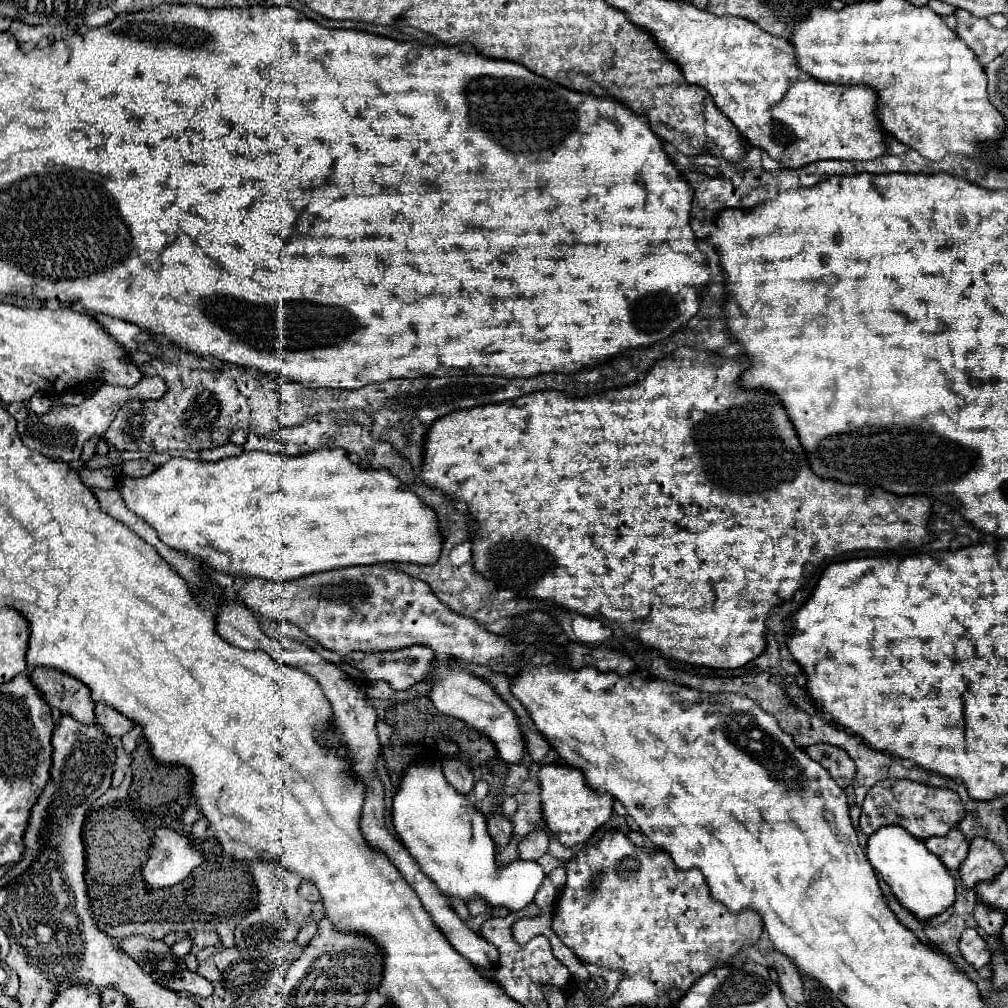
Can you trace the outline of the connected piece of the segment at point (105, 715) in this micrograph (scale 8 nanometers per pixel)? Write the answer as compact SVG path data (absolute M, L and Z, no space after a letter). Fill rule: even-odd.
M105 703L95 705L95 717L109 737L123 737L125 733L129 733L135 727L135 723L131 719L127 719L125 715L121 715L119 711L115 711L113 707L109 707Z

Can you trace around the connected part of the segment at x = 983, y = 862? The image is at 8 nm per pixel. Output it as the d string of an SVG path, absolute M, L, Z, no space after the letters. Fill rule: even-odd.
M973 839L965 863L959 867L963 885L973 889L981 881L995 879L1005 869L1005 857L997 843L989 839Z

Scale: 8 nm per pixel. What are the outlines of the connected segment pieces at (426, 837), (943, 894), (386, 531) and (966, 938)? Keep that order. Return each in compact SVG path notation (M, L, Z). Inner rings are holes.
M441 761L411 763L405 769L393 797L392 822L401 843L445 895L463 901L483 897L493 907L503 905L509 911L521 911L533 903L543 883L545 873L535 861L515 861L507 867L497 865L495 845L487 833L483 813L445 781Z
M889 825L873 833L867 845L867 859L877 875L881 875L883 881L891 887L891 893L899 899L899 903L905 905L907 911L915 913L921 923L941 915L955 903L955 879L951 877L949 869L945 871L943 861L929 853L923 841L905 833L905 829Z
M329 449L329 451L313 451L313 453L303 453L303 455L285 455L285 453L261 453L261 451L243 451L237 457L227 457L215 463L203 463L203 461L189 461L183 457L173 457L165 465L157 467L151 475L131 479L125 477L117 483L117 489L127 505L137 517L141 517L147 525L151 525L159 539L193 557L203 563L207 563L209 569L217 569L229 575L249 575L249 577L263 577L267 581L289 581L297 577L305 577L311 573L319 571L331 571L331 569L341 569L341 567L353 567L353 565L375 565L375 563L417 563L417 565L435 565L439 555L441 555L441 545L443 545L443 535L439 529L439 521L435 511L423 503L405 483L401 483L395 475L391 475L387 469L363 469L355 463L349 461L347 453L343 449Z
M967 929L961 935L959 951L961 951L963 959L969 965L973 965L975 969L981 969L983 965L987 965L991 961L991 949L989 949L987 941L977 933L977 929Z

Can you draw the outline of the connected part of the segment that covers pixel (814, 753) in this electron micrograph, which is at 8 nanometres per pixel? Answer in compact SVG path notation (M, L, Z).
M811 745L809 749L805 749L805 753L817 763L821 763L829 771L829 775L839 783L839 787L845 789L851 785L855 777L855 763L843 749L833 745Z

